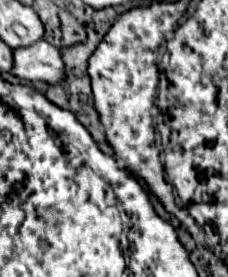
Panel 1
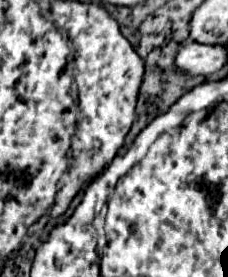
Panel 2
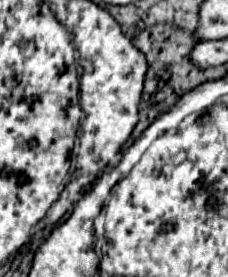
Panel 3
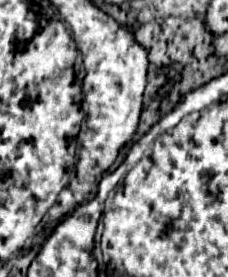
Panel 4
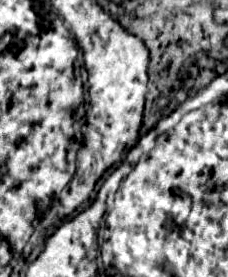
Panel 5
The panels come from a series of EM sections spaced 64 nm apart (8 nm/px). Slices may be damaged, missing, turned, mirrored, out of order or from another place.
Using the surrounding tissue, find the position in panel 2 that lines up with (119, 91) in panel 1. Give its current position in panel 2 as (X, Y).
(108, 91)

